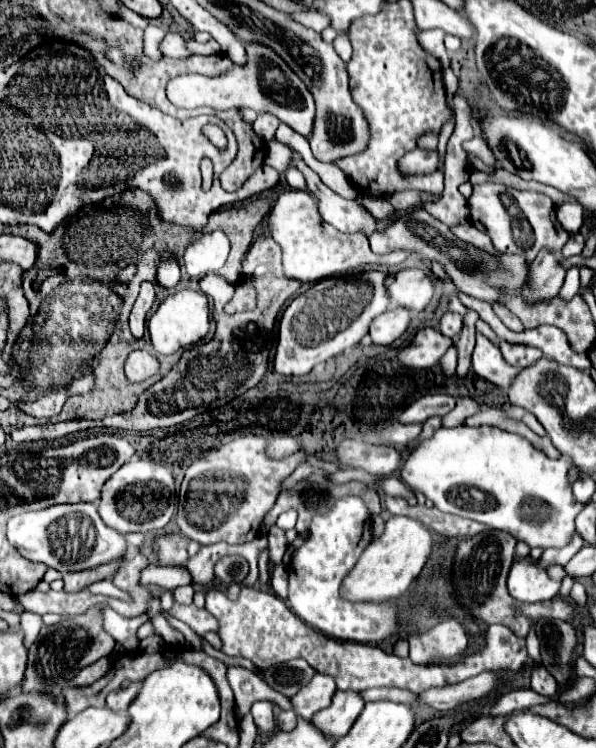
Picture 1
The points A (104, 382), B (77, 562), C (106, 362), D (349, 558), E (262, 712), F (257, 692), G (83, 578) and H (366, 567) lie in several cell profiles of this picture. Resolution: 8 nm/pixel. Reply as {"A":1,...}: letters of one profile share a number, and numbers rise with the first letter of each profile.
{"A":1,"B":2,"C":1,"D":3,"E":4,"F":5,"G":6,"H":7}

